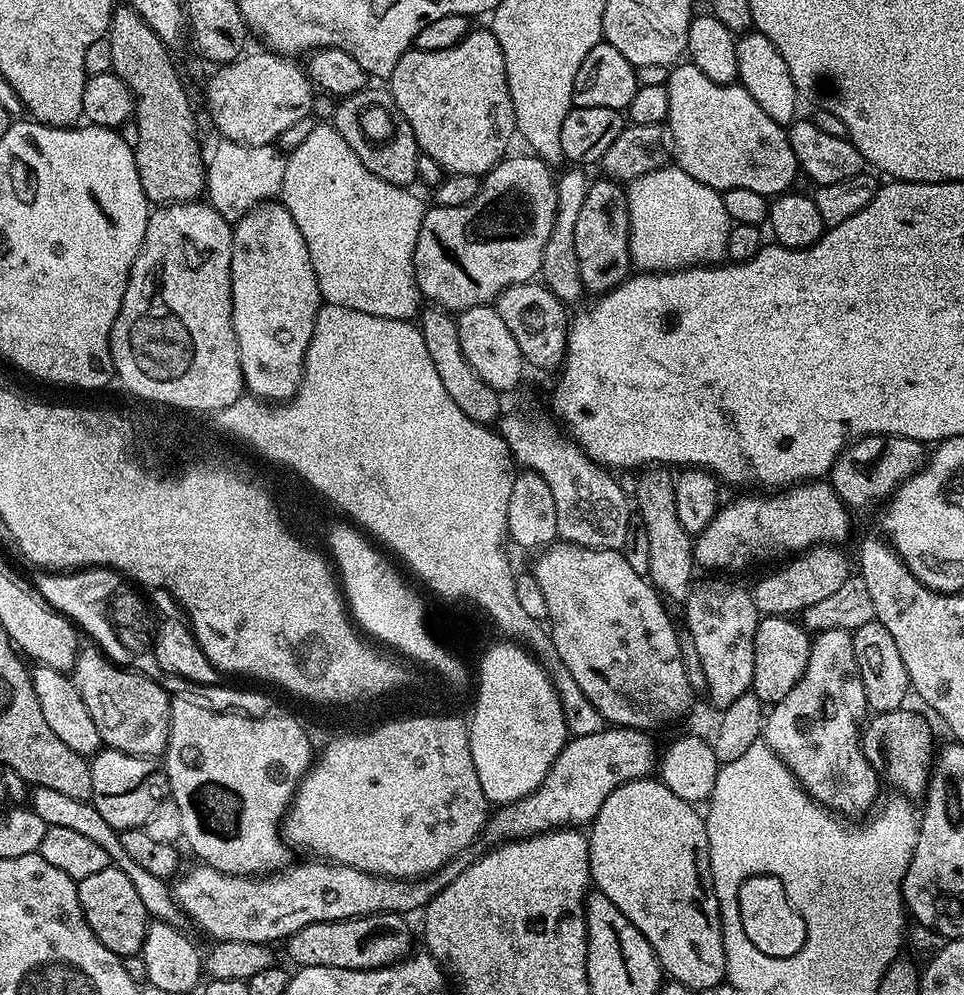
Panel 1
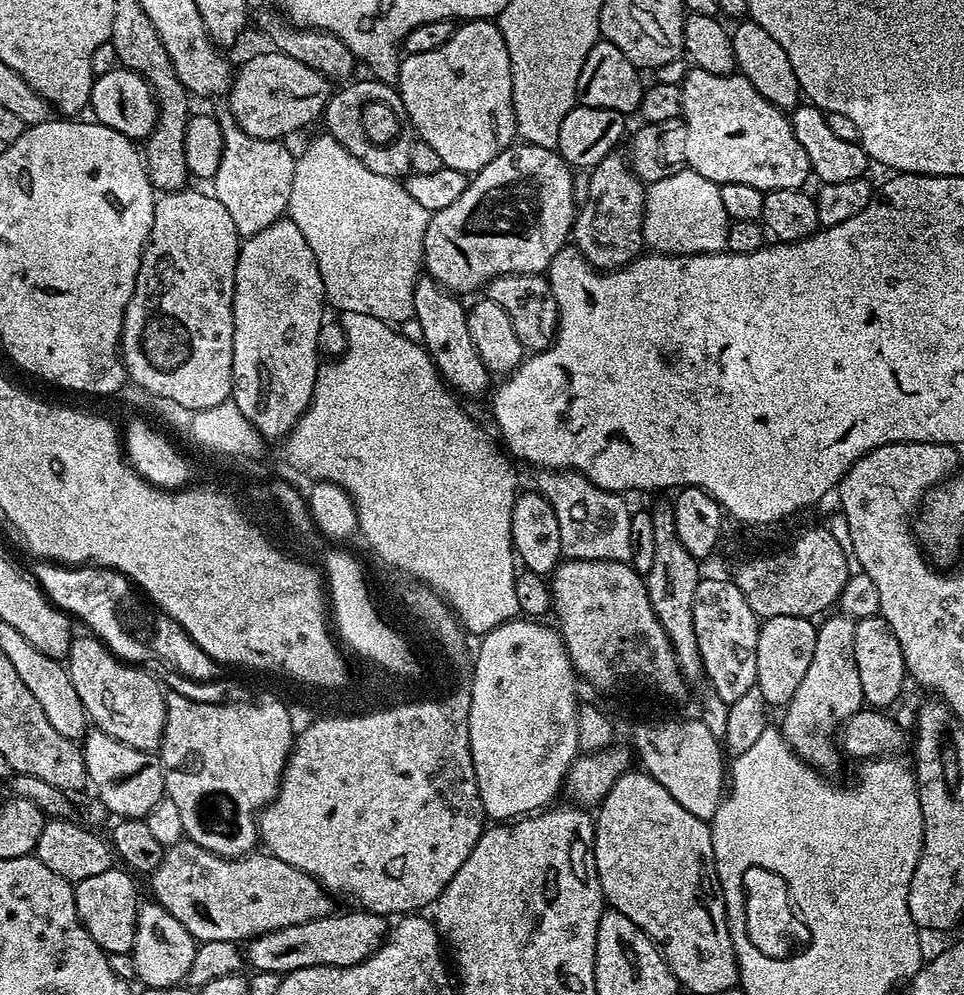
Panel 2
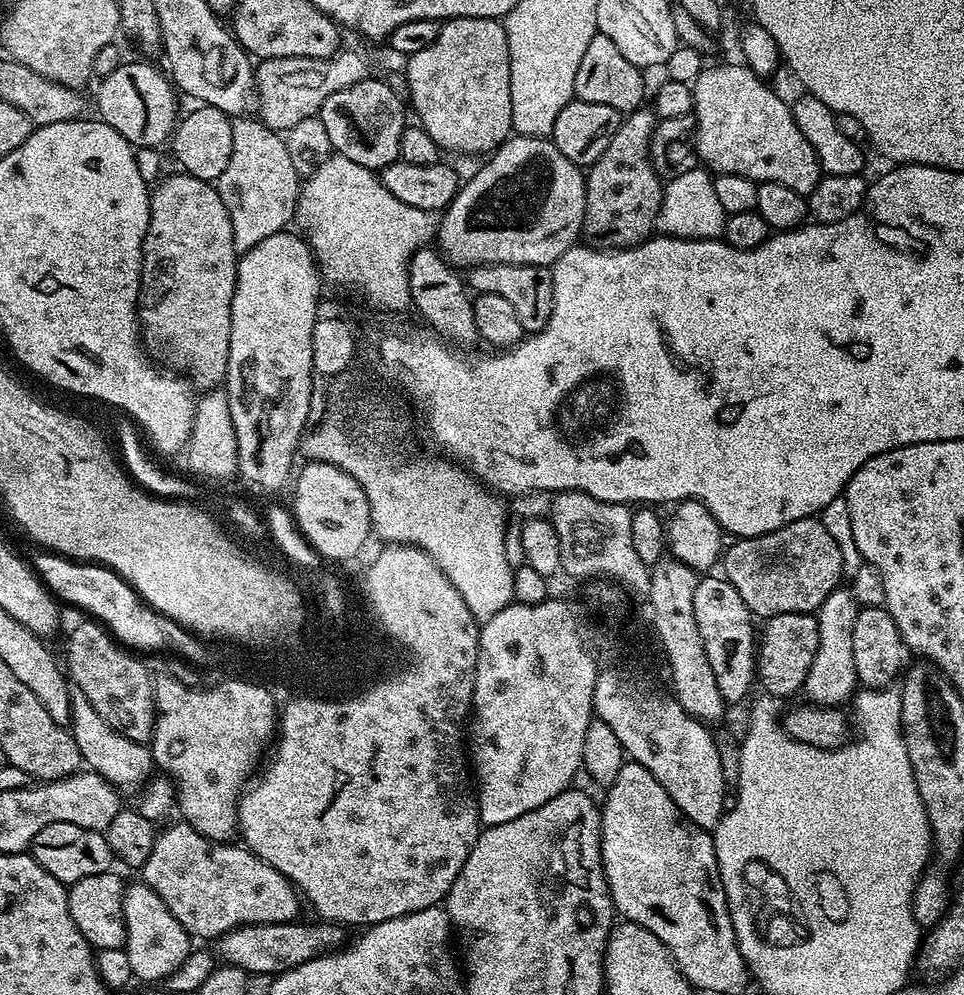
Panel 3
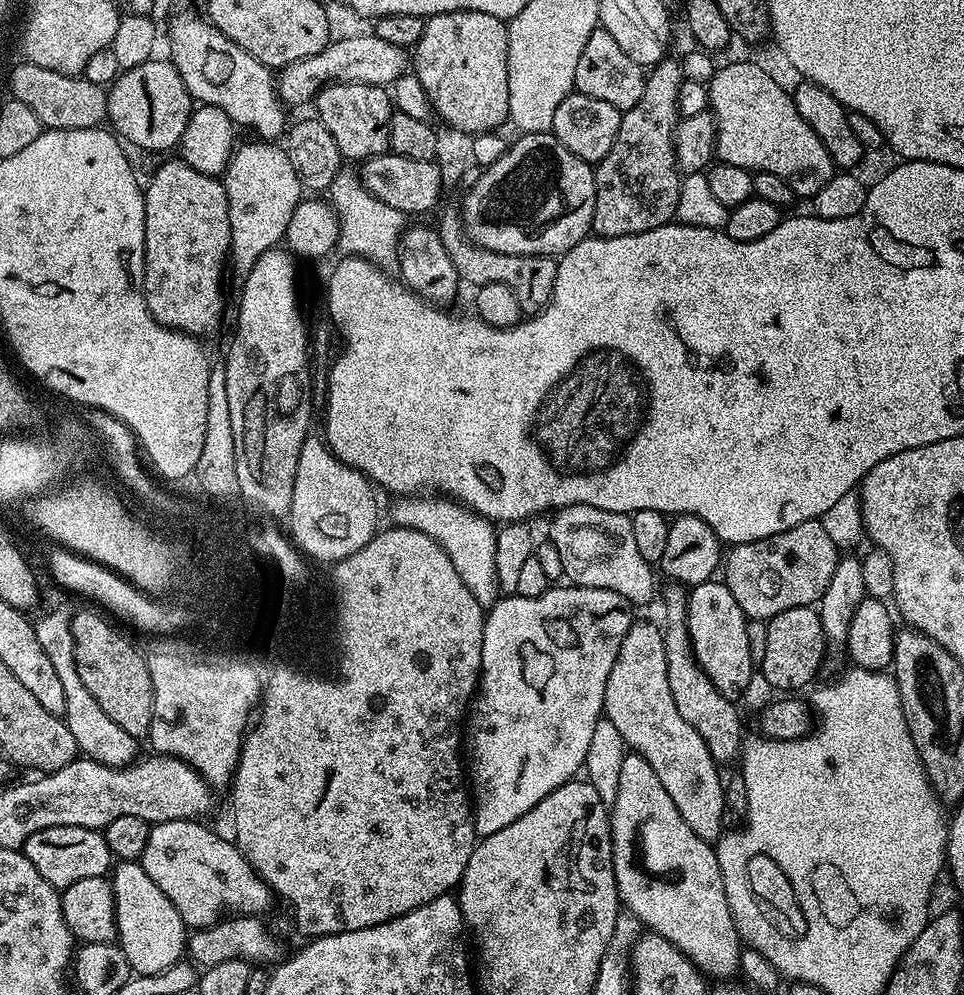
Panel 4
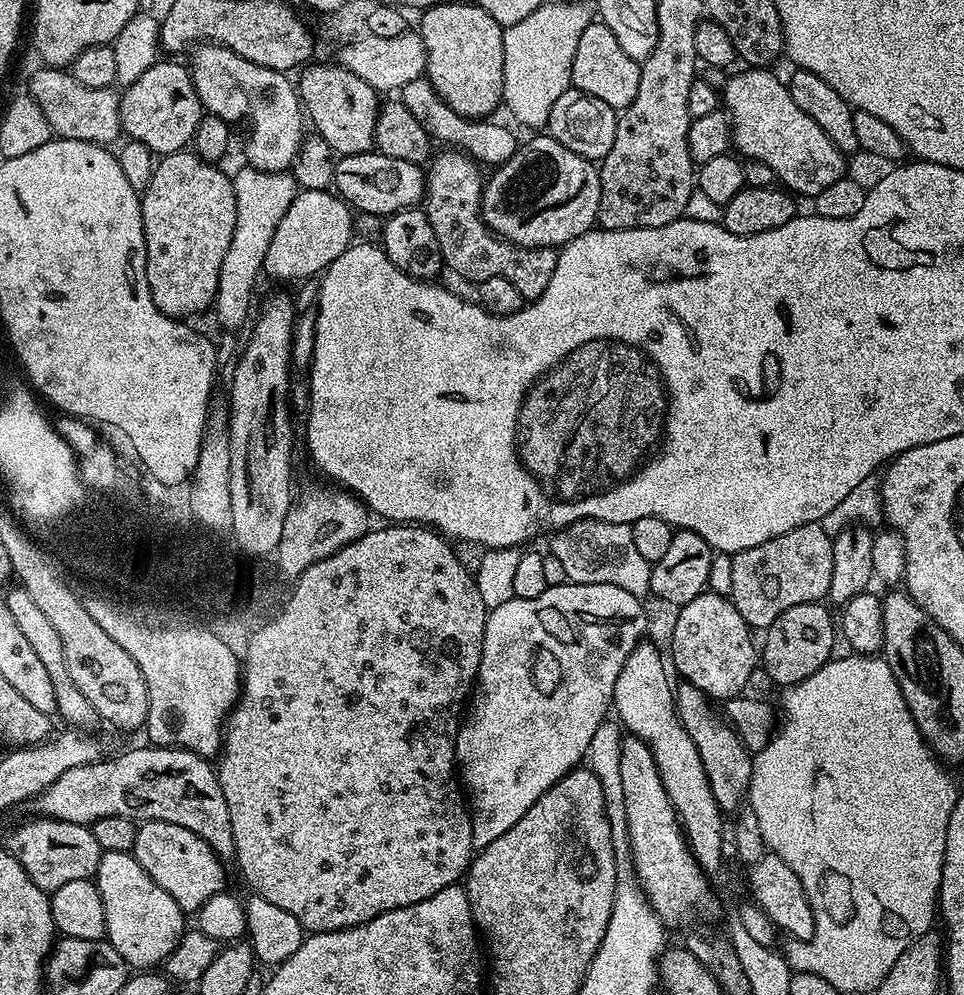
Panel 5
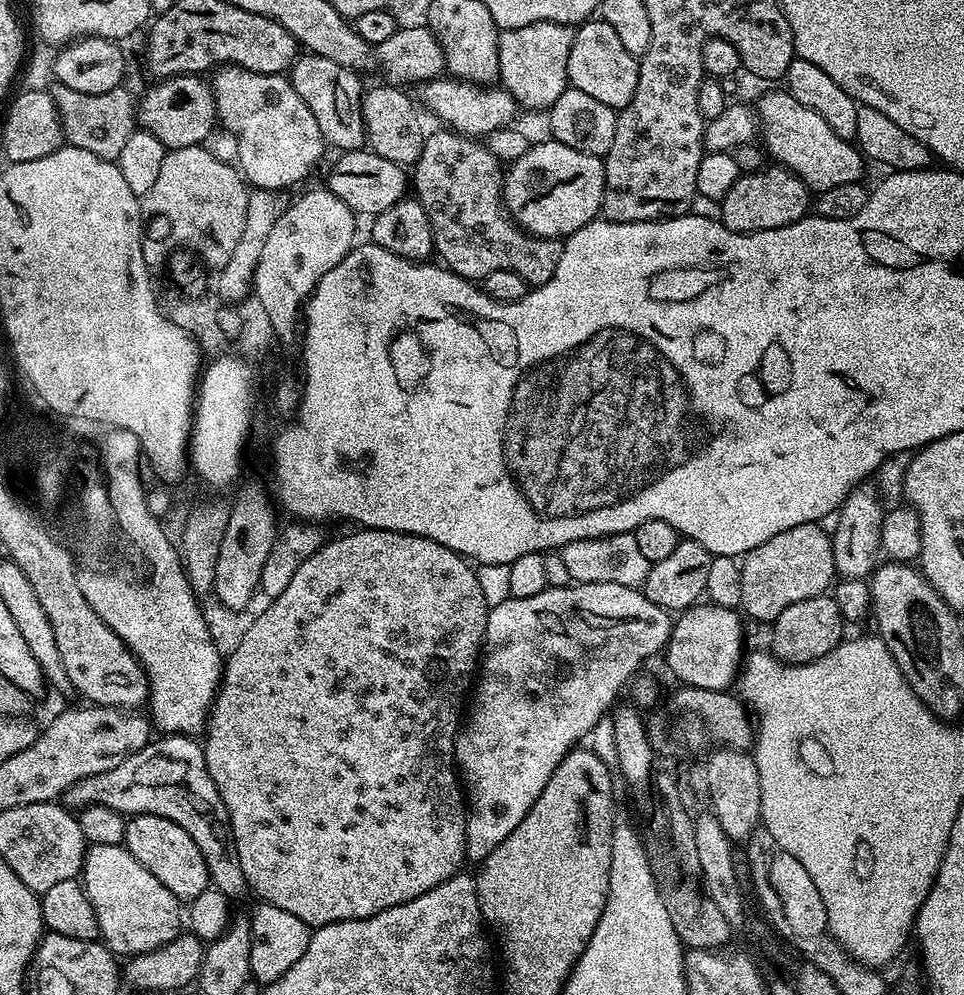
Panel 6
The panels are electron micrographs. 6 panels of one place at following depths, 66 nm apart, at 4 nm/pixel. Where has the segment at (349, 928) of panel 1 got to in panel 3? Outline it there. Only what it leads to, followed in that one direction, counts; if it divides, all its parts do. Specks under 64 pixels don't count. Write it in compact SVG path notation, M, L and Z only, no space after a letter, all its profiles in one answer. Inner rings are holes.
M331 922L316 924L243 924L219 937L218 956L225 965L243 968L251 974L279 974L289 972L294 966L302 966L325 952L335 952L345 943L345 929ZM344 940L344 941L343 941ZM224 959L224 960L223 960Z

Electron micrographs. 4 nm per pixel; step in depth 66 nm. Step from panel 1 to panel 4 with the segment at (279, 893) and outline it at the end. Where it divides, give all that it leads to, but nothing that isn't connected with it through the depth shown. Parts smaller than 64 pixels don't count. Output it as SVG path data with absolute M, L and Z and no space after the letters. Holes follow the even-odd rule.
M199 819L167 820L151 825L146 838L146 850L142 850L138 863L144 867L146 874L150 874L154 886L158 886L158 890L162 890L162 894L174 902L174 910L178 910L185 928L189 930L209 928L225 914L260 916L274 901L274 893L268 883L252 869L235 843L231 839L223 840Z

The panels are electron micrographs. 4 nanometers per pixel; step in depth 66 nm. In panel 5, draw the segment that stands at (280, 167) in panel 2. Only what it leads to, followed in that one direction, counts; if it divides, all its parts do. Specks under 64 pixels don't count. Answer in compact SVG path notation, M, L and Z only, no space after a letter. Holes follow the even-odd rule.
M244 166L238 174L235 173L233 184L236 206L234 238L222 260L219 285L212 307L219 326L226 330L236 330L243 326L250 312L258 276L261 277L263 273L270 240L298 193L298 185L291 173L264 172L251 166Z

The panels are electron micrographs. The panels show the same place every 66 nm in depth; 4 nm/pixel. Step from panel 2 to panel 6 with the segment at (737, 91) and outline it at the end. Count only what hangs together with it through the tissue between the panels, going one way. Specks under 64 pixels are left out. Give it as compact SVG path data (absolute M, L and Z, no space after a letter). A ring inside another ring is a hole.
M788 91L768 92L758 103L762 144L777 165L788 168L816 194L834 186L855 184L864 172L865 157L855 143L838 138L830 125L814 110L802 106Z

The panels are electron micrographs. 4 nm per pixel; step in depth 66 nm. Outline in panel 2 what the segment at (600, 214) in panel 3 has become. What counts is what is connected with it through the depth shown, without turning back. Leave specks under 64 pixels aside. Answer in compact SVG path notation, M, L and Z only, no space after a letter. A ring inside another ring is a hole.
M619 151L602 158L587 173L588 189L583 189L582 199L576 210L576 221L572 224L571 243L584 255L586 262L597 270L624 268L631 260L645 251L644 242L644 193L645 185L634 173L632 165Z

